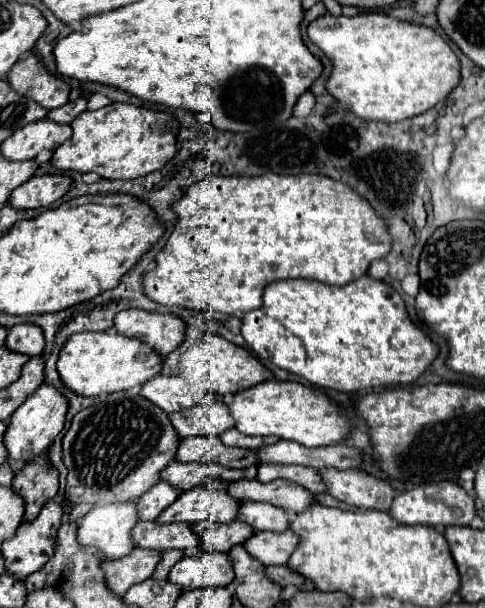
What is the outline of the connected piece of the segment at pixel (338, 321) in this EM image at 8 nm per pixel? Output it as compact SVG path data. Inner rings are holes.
M364 275L344 287L334 287L302 277L276 281L266 287L264 305L244 315L242 335L264 361L270 361L298 377L304 377L318 387L344 393L358 393L376 385L410 385L422 377L422 373L440 353L440 345L412 323L406 305L396 289L386 281L372 279L370 275Z

